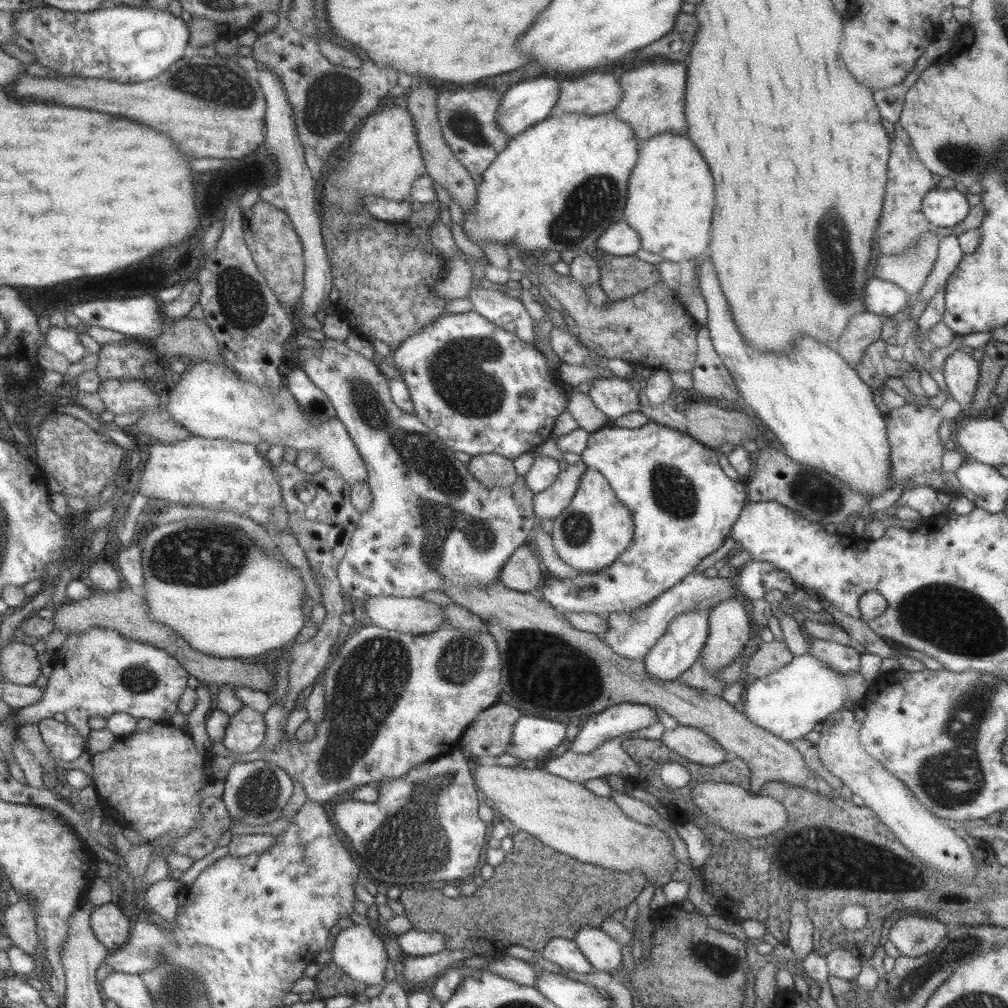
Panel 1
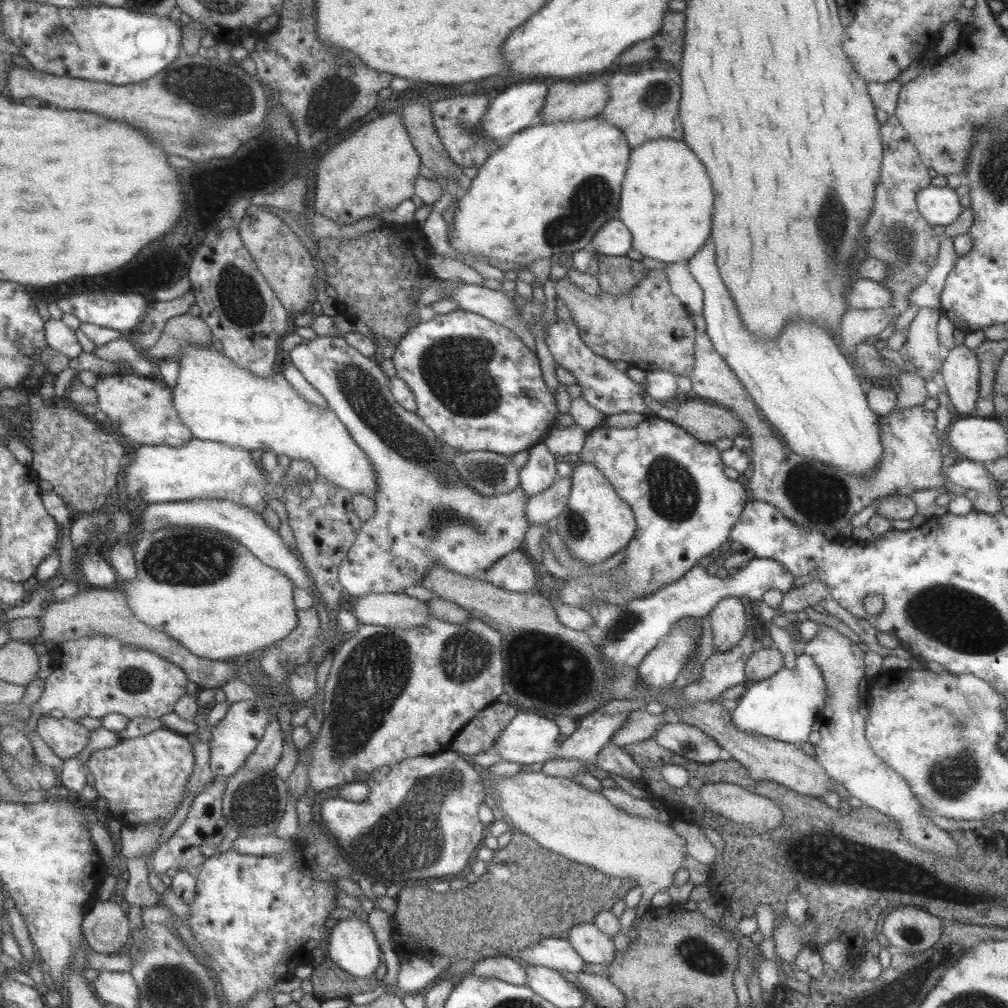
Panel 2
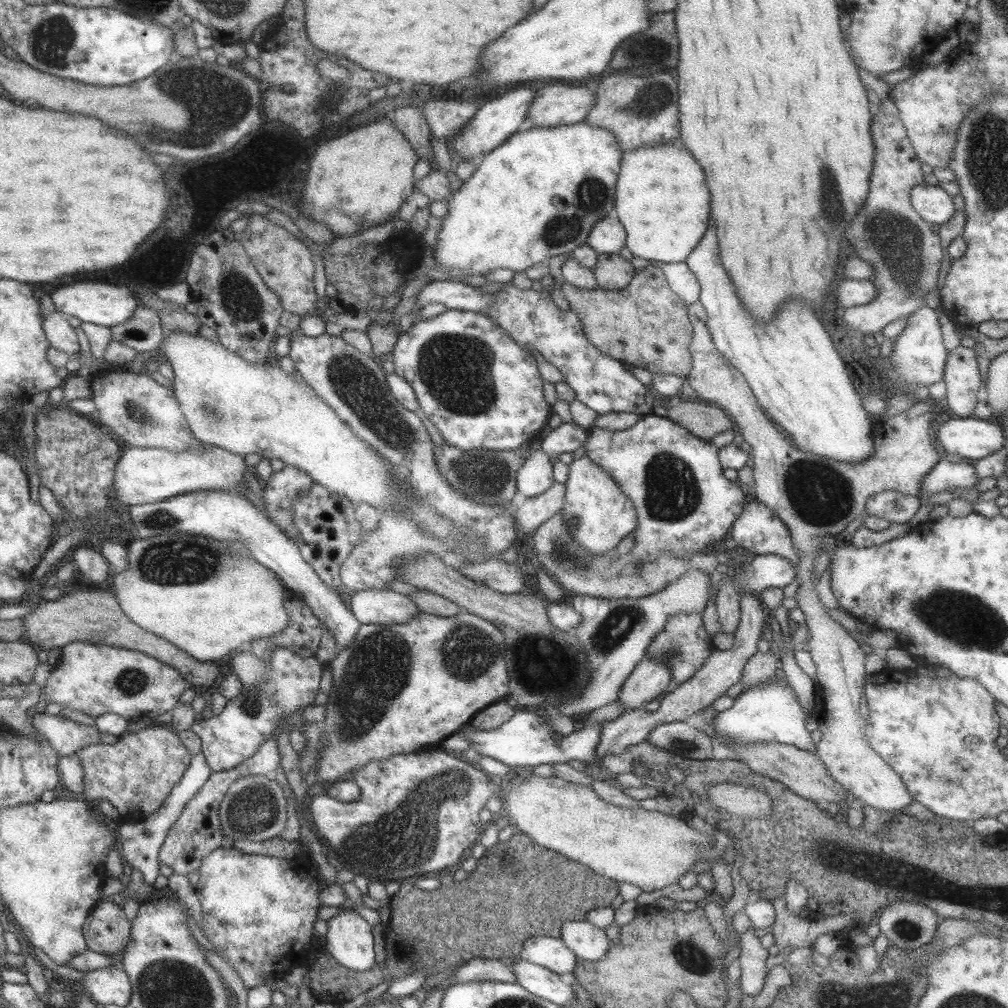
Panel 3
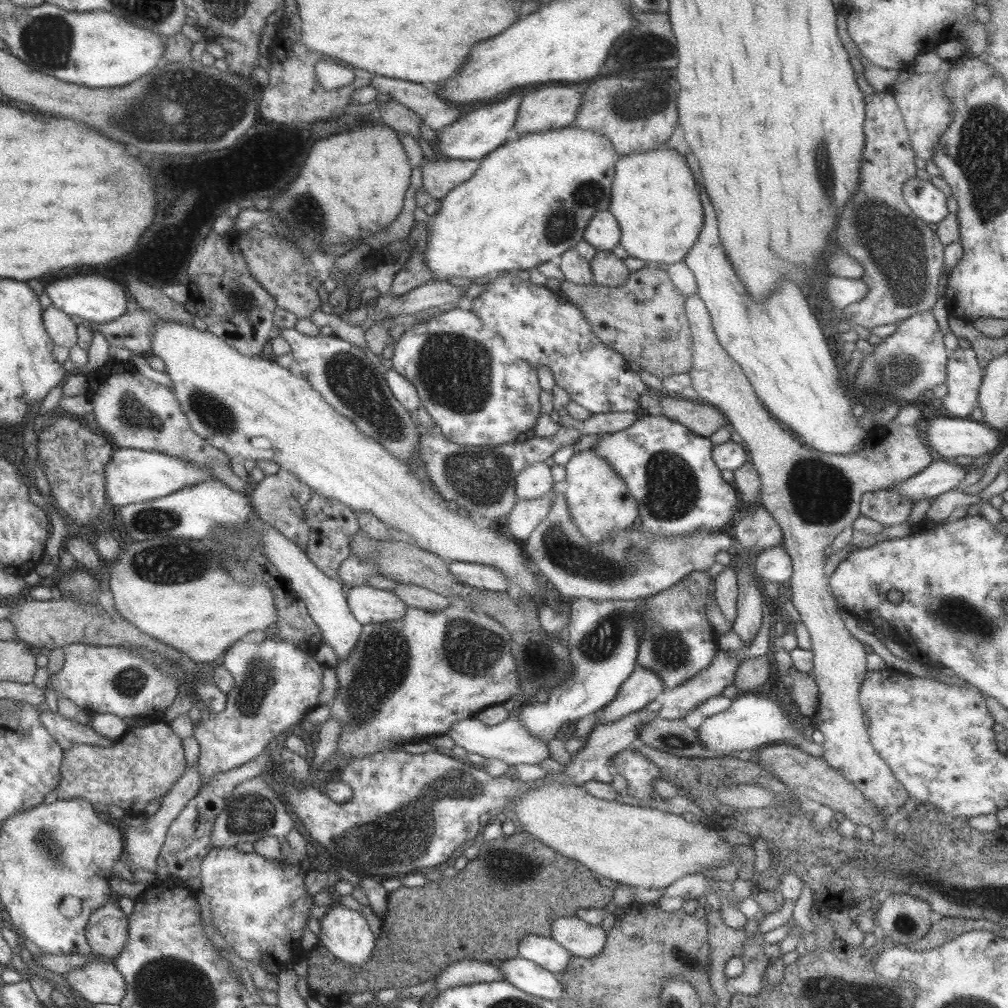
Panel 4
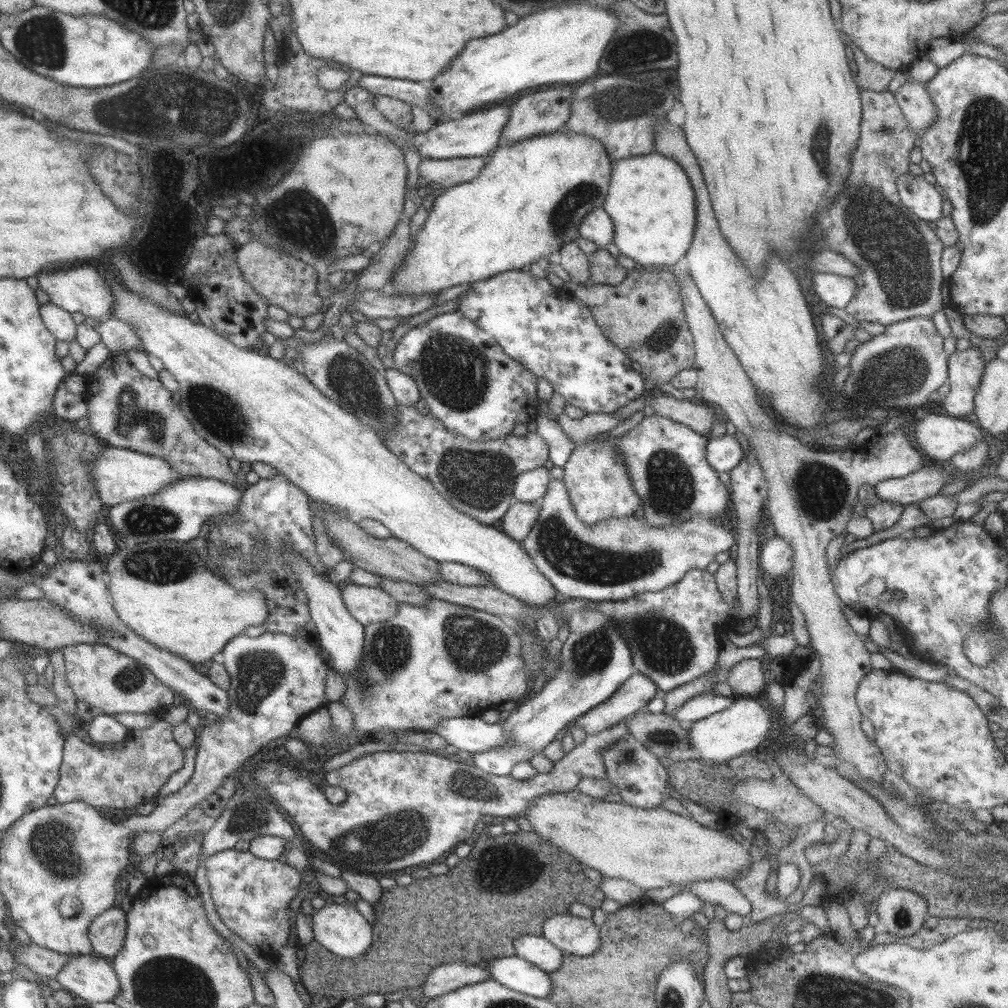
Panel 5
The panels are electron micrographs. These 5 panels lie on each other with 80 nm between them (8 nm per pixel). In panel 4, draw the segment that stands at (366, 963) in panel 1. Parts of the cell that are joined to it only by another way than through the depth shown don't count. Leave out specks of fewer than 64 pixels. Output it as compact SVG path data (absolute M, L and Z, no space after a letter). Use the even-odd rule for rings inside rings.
M334 902L318 922L318 942L333 958L360 965L371 956L375 939L361 913Z

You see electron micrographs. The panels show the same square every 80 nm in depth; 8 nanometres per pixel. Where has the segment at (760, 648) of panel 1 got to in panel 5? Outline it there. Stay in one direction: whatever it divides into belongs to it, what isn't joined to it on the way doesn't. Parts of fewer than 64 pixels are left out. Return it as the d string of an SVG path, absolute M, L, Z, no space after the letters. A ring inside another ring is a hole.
M766 658L743 659L731 667L724 681L731 687L734 697L752 698L763 690L766 661Z

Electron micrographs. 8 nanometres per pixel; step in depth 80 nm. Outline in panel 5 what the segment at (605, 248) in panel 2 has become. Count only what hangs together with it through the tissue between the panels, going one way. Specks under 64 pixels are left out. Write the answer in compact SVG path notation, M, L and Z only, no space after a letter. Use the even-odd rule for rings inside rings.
M601 207L588 212L577 225L577 230L581 237L593 241L599 249L605 249L612 242L613 223Z

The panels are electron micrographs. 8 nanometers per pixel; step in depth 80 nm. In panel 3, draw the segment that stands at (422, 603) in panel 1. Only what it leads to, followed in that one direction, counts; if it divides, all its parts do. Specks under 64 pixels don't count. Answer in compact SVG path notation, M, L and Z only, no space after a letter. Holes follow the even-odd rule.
M367 589L353 593L350 611L362 624L403 624L419 610L407 595L390 589Z

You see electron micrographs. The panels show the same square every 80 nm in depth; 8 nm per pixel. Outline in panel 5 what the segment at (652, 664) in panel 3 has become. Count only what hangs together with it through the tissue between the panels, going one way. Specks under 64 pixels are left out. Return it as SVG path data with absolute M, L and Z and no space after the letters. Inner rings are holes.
M635 672L625 680L613 696L579 715L574 724L581 726L587 735L597 734L620 721L625 721L639 710L644 710L647 702L655 694L659 694L658 688L646 676Z

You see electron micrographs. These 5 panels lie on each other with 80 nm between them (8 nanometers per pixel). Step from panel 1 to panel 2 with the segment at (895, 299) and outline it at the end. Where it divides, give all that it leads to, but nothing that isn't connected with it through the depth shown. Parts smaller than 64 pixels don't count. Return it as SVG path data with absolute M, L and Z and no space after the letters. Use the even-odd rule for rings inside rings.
M855 280L847 297L850 309L881 310L891 306L891 292L879 281Z

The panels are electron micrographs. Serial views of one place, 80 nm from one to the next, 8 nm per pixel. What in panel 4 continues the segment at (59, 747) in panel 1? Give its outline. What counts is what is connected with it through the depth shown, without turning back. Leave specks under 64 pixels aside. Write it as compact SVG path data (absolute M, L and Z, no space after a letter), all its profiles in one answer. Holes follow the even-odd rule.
M43 709L40 714L41 724L54 736L56 743L63 749L72 744L90 744L93 746L109 747L116 740L99 736L89 724L85 725L69 720L57 712Z

